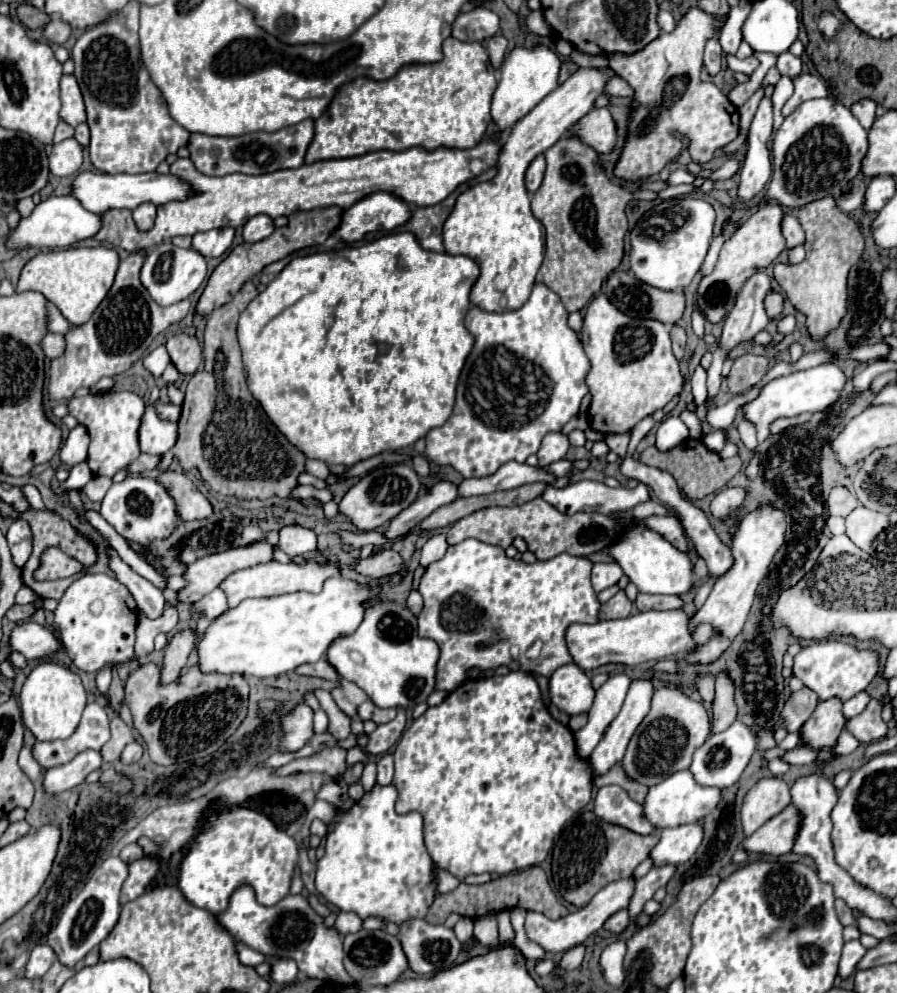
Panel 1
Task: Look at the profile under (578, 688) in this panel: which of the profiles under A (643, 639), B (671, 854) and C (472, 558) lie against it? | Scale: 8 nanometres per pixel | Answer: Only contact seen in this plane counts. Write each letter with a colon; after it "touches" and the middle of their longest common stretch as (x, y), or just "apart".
A: touches (579, 667)
B: apart
C: touches (559, 666)

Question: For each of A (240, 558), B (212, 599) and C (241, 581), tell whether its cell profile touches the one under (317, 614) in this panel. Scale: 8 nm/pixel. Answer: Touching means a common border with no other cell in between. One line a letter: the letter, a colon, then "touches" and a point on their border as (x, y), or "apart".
A: apart
B: touches (218, 616)
C: touches (287, 593)

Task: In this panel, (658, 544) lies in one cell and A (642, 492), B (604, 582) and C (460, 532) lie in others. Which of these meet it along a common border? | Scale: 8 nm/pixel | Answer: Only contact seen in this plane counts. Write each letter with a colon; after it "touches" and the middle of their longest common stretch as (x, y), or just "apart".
A: apart
B: touches (619, 565)
C: touches (623, 535)

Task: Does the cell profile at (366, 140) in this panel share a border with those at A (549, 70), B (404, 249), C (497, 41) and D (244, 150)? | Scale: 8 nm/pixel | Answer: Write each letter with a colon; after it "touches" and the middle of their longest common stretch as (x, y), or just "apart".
A: touches (492, 97)
B: apart
C: touches (489, 58)
D: touches (310, 142)

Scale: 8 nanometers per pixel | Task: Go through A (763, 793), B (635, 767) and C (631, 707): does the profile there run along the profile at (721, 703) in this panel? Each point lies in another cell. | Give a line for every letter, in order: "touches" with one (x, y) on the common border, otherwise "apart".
A: apart
B: touches (710, 719)
C: apart

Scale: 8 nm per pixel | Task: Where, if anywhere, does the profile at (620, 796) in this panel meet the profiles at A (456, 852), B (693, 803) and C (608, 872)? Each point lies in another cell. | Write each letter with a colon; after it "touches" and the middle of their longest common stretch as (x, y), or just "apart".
A: touches (592, 796)
B: touches (647, 819)
C: touches (619, 824)

